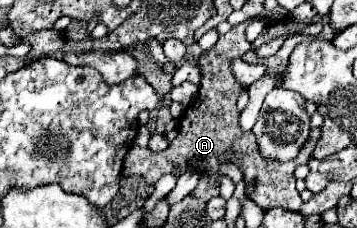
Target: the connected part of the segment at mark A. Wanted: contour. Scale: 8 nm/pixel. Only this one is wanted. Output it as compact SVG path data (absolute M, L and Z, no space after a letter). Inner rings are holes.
M252 16L246 22L232 26L234 34L226 32L224 36L218 38L218 42L208 52L204 52L198 58L198 66L200 66L200 72L202 72L200 92L198 92L198 98L184 110L182 118L180 118L180 132L172 140L172 144L162 152L152 152L150 148L132 146L126 154L126 158L124 158L122 174L140 174L140 176L144 176L144 180L148 184L156 184L164 174L170 174L174 170L178 170L180 174L198 172L200 180L198 180L198 186L192 190L190 196L208 202L210 198L220 194L220 176L222 176L220 164L232 162L242 170L246 186L254 184L254 190L248 196L258 206L262 206L264 210L274 208L274 206L288 208L288 210L300 210L302 198L300 198L296 184L294 184L294 180L296 180L294 168L308 162L308 158L312 156L312 150L318 142L320 130L310 132L308 140L304 142L306 146L300 148L298 156L292 162L278 162L274 158L262 156L254 132L244 132L244 130L240 130L240 124L238 124L240 116L236 112L236 100L246 90L246 86L240 84L234 78L230 64L232 64L232 60L242 58L250 50L250 44L244 38L244 30L246 30L248 22L252 22L256 18L262 18L262 16ZM226 46L230 48L230 52L224 52Z

